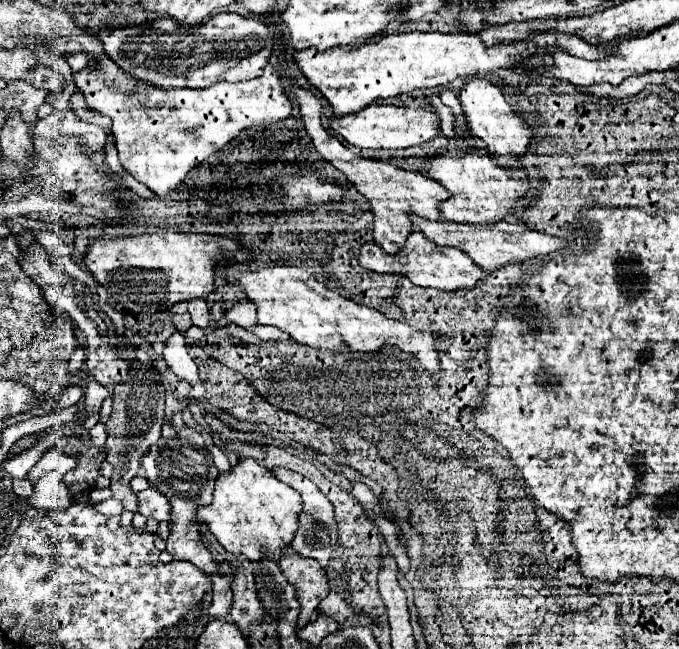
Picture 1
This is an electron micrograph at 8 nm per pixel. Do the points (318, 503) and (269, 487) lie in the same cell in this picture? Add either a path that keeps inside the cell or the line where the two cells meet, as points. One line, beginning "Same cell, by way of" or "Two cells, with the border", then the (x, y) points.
Two cells, with the border (273, 471), (274, 476), (280, 482), (297, 490), (303, 500), (303, 510), (299, 517), (299, 528), (294, 536), (291, 547)

